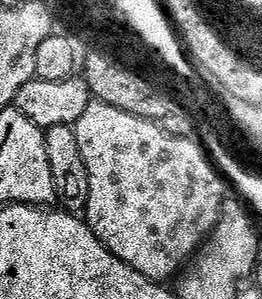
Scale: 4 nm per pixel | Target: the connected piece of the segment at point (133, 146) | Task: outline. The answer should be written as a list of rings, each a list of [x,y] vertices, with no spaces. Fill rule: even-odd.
[[[95,99],[88,104],[82,119],[76,121],[74,128],[82,159],[86,159],[86,175],[90,183],[86,220],[94,235],[127,265],[134,261],[132,249],[136,249],[137,262],[152,261],[164,245],[164,266],[158,277],[161,282],[171,282],[171,277],[175,278],[196,256],[200,246],[211,237],[221,219],[226,200],[226,181],[220,169],[192,169],[188,173],[192,165],[192,153],[198,152],[200,147],[202,149],[196,139],[187,142],[189,150],[184,149],[185,138],[170,135],[150,119],[118,111],[118,107],[110,107]]]

